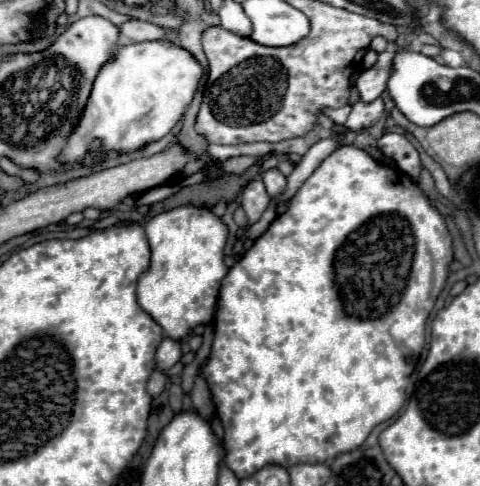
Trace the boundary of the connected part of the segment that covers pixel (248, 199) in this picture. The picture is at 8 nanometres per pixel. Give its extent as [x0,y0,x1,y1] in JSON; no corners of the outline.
[241,179,271,227]

